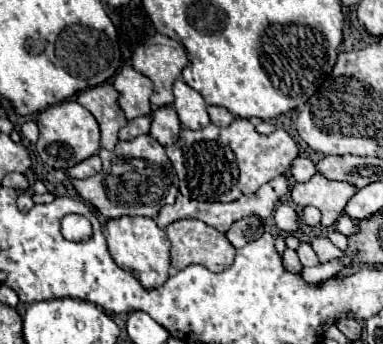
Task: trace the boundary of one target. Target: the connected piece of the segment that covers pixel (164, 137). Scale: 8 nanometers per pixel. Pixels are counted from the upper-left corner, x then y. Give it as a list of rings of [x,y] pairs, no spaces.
[[[163,106],[153,112],[149,136],[155,138],[161,146],[171,146],[177,140],[179,132],[181,132],[181,122],[171,106]]]

